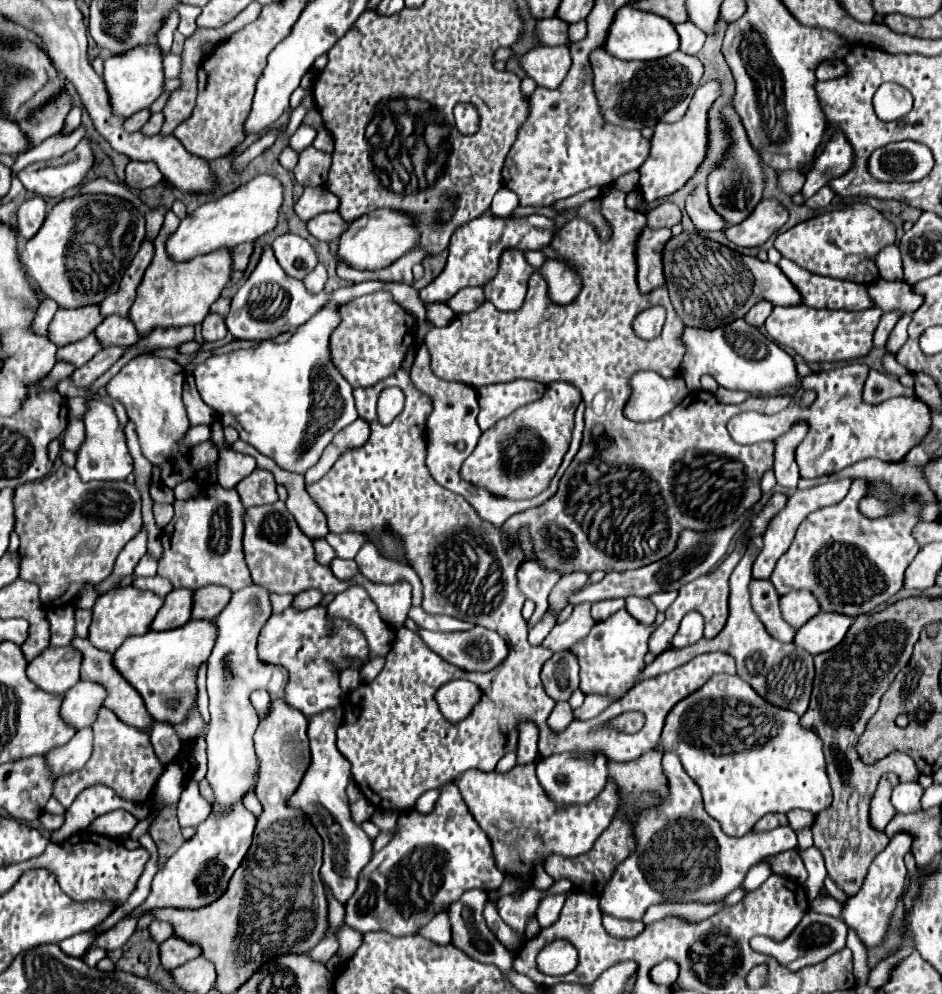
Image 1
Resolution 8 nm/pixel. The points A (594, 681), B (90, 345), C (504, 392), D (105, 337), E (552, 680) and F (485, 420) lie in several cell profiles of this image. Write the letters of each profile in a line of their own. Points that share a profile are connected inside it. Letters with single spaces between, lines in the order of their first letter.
A
B
C F
D
E

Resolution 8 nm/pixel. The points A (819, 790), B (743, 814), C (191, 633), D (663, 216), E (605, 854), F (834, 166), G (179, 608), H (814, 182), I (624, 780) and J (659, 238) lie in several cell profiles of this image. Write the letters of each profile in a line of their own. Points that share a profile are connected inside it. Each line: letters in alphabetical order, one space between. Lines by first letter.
A B
C
D
E I
F H
G
J

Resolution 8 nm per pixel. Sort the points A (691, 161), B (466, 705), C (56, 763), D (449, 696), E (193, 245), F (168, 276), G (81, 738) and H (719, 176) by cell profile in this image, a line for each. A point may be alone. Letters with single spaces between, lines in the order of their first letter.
A
B D
C G
E
F
H

